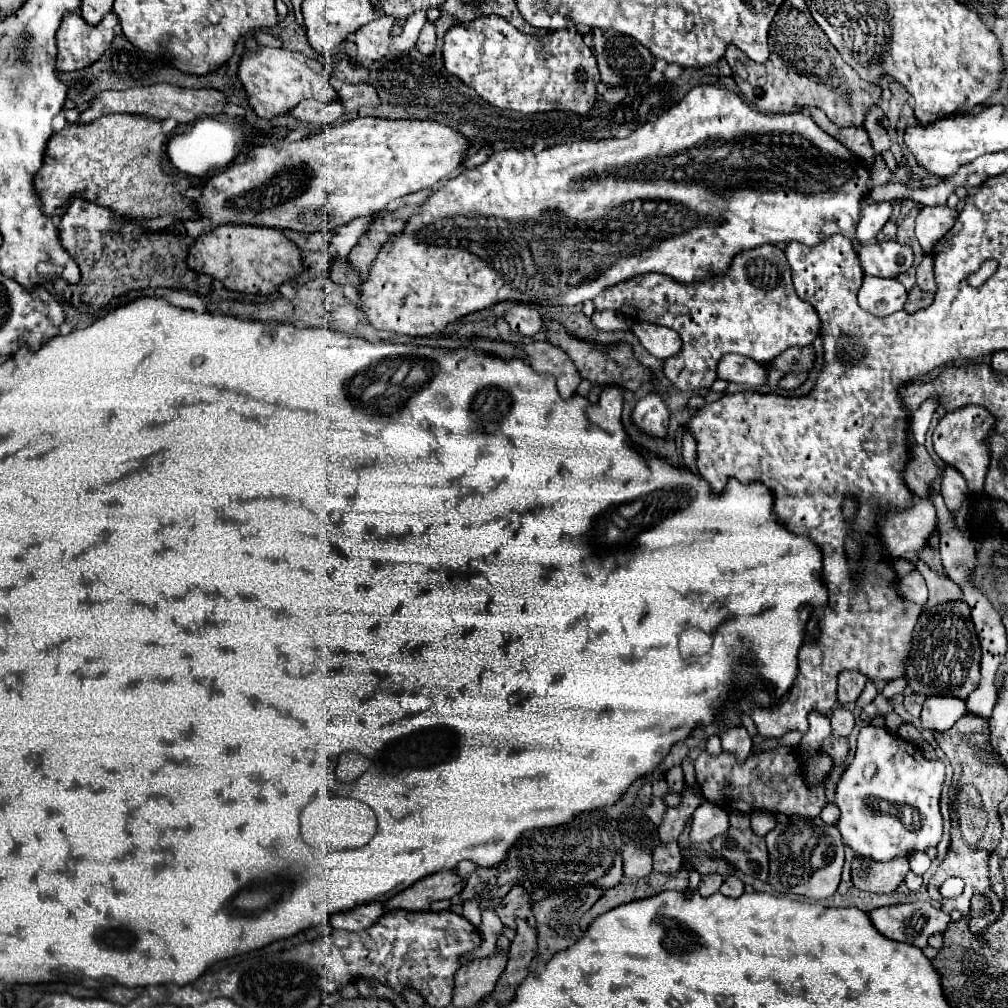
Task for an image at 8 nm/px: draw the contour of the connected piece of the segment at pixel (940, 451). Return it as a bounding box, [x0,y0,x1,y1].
[933,406,993,492]

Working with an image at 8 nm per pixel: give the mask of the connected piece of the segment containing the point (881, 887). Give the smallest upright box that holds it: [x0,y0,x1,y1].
[851,856,909,894]

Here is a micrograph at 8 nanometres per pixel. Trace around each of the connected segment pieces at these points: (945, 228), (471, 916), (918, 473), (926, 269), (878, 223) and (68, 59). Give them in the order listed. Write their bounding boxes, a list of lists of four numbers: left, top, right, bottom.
[[915,206,957,252],[463,898,481,926],[905,445,939,498],[917,256,935,294],[857,202,893,244],[57,12,117,70]]

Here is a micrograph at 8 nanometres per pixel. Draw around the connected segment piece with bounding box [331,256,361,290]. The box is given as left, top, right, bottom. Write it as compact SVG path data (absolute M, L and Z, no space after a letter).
M337 256L335 262L333 262L333 268L331 268L331 278L333 278L333 282L343 284L343 286L353 286L353 288L359 290L359 286L361 286L359 274L349 268L349 262L347 262L347 260L345 260L345 262L339 262L339 260L341 260L341 258Z

